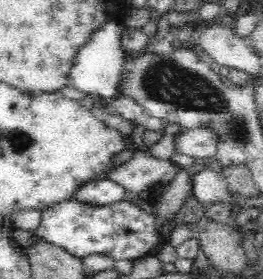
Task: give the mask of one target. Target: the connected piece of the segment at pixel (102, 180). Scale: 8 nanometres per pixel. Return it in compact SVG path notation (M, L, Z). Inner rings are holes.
M106 175L92 179L75 193L75 199L94 205L107 205L111 202L123 201L127 194L125 185L110 179Z

